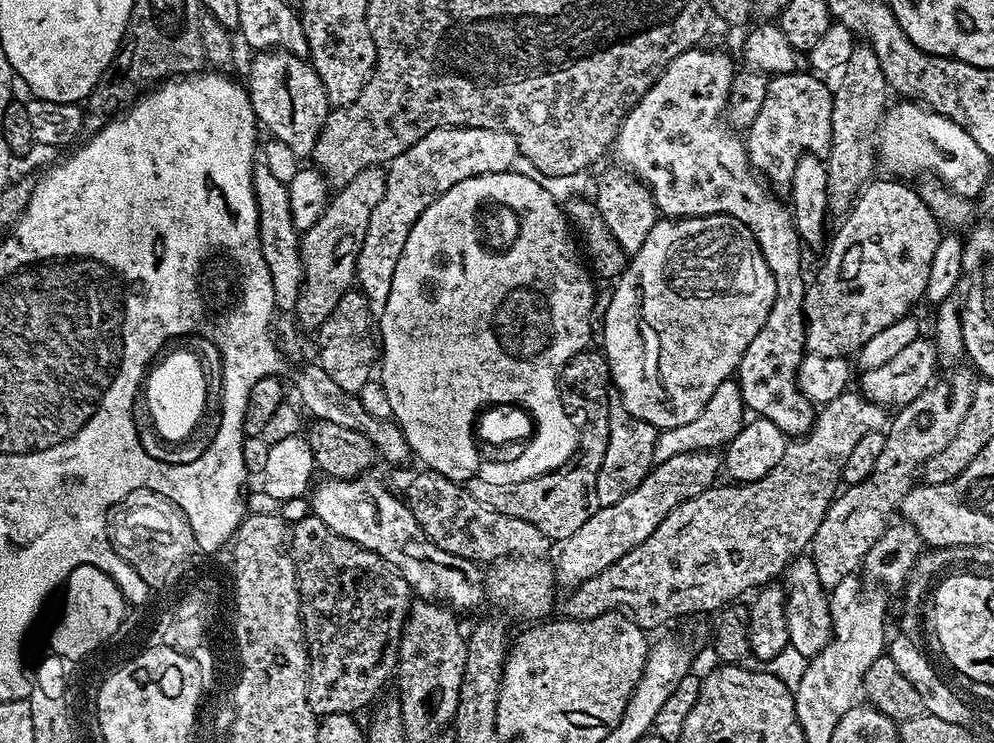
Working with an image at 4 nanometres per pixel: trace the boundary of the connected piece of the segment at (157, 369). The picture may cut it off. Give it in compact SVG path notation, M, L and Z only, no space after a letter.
M186 350L162 356L147 373L145 394L146 406L157 434L170 442L188 437L197 426L206 404L206 376L201 362Z

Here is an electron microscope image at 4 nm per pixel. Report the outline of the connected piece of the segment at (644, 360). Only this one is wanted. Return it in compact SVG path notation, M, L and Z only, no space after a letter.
M685 216L676 219L657 219L656 225L653 226L653 229L650 230L650 234L647 235L646 240L642 243L642 248L631 257L630 263L625 267L619 279L615 281L614 287L616 287L616 289L613 290L612 297L608 300L608 309L604 312L604 345L602 345L604 356L608 359L610 380L614 385L615 391L620 396L622 403L625 404L625 408L629 414L634 418L645 420L645 422L652 424L657 430L683 426L686 422L693 421L694 418L702 412L702 408L706 406L706 402L710 401L710 396L718 389L719 384L724 380L729 379L729 377L739 369L742 354L746 354L746 346L750 346L750 342L754 342L754 334L758 334L758 330L764 328L764 323L770 314L770 310L774 306L774 298L776 297L776 283L774 282L774 276L770 274L770 266L766 266L766 260L762 254L762 250L758 246L758 242L752 237L752 231L750 231L742 222L735 220L733 216Z

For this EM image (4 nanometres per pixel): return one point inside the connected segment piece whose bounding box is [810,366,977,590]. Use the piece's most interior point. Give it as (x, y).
(856, 519)

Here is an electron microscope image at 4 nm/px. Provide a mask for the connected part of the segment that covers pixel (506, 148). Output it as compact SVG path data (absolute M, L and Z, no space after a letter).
M439 128L430 130L426 138L414 142L410 150L398 154L386 165L386 190L382 194L382 202L374 206L374 214L370 214L370 226L366 226L366 238L362 238L362 246L356 255L355 283L358 291L368 300L369 313L379 314L386 306L386 298L390 298L390 282L394 282L394 270L398 266L398 258L402 258L402 250L406 250L406 238L410 238L410 230L414 222L425 212L450 186L458 186L471 176L481 176L491 172L506 172L515 165L518 149L512 133L502 130L486 130L485 128Z

